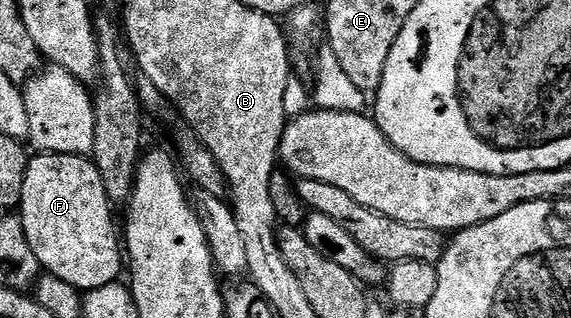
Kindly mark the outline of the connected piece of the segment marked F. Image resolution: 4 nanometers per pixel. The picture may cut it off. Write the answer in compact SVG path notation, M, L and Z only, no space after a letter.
M38 154L27 163L20 215L28 246L32 246L32 254L36 254L49 275L60 278L60 282L76 286L83 294L115 283L121 277L118 275L124 272L124 248L119 233L118 236L114 233L114 216L110 211L112 205L93 159Z

